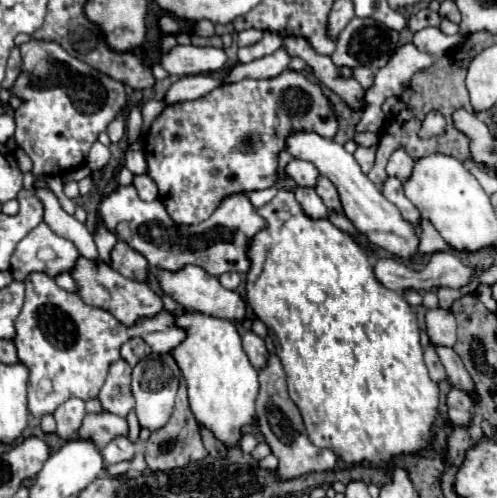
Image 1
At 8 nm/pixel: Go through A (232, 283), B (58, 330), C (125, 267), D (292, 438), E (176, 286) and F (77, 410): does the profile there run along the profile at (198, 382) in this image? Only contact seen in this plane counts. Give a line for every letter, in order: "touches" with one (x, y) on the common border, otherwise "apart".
A: apart
B: touches (179, 328)
C: apart
D: touches (254, 404)
E: touches (210, 315)
F: apart

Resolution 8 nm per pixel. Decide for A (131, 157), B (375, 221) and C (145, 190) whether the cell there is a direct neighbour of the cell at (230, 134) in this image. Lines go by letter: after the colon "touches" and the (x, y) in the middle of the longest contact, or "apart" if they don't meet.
A: touches (145, 160)
B: touches (306, 129)
C: touches (155, 184)

